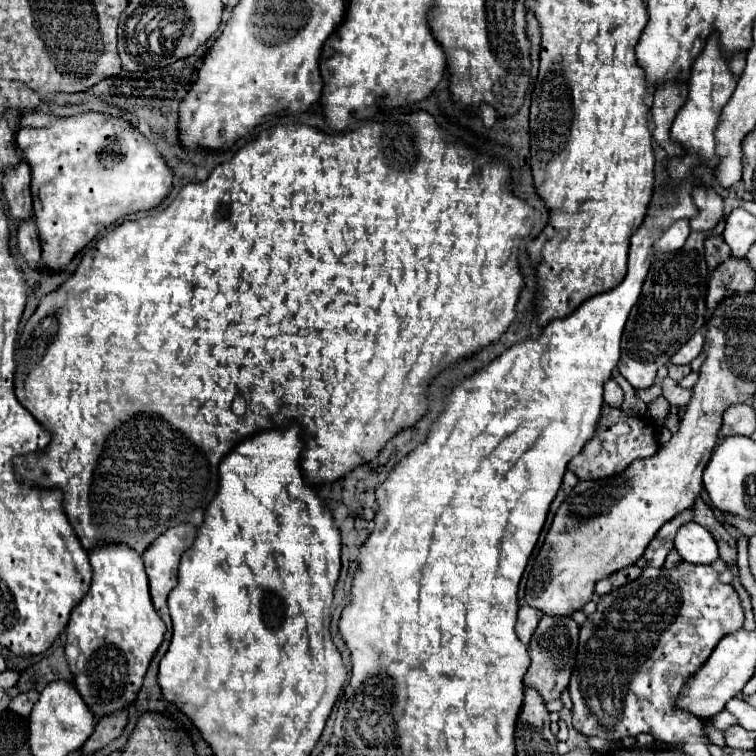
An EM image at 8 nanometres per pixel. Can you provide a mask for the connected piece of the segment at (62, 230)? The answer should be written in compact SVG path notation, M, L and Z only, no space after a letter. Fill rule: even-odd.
M36 108L22 116L16 146L32 170L32 200L42 244L42 266L50 270L62 270L76 252L92 242L106 226L126 214L158 206L172 190L174 172L160 150L132 122L104 112L82 112L70 118L58 118L52 112Z

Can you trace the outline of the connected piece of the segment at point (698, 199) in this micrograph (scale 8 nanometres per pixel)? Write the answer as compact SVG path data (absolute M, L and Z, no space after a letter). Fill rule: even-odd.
M694 188L694 202L700 214L690 220L692 232L710 232L724 218L724 198L712 188Z

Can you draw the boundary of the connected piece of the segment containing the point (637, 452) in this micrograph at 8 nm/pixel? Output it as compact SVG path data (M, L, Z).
M608 404L602 406L602 416L598 422L598 430L594 438L582 448L578 456L568 462L568 470L572 470L580 480L600 480L626 470L638 458L650 458L660 448L658 442L658 426L650 422L650 418L634 418L628 416L620 408L612 408Z

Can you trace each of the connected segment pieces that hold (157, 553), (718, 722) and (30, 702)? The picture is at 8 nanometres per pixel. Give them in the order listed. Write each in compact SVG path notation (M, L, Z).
M190 524L172 526L172 530L160 534L146 548L146 554L142 554L146 564L148 584L150 584L150 596L156 610L166 606L168 592L178 582L180 556L194 542L194 536L196 536L196 528Z
M722 710L722 712L720 712L720 714L716 714L712 720L714 720L714 726L716 726L718 730L726 730L728 726L736 724L736 718L734 718L728 710Z
M38 690L20 692L16 698L12 698L12 702L10 702L10 710L14 710L14 712L20 714L20 716L28 716L36 700L38 700Z

